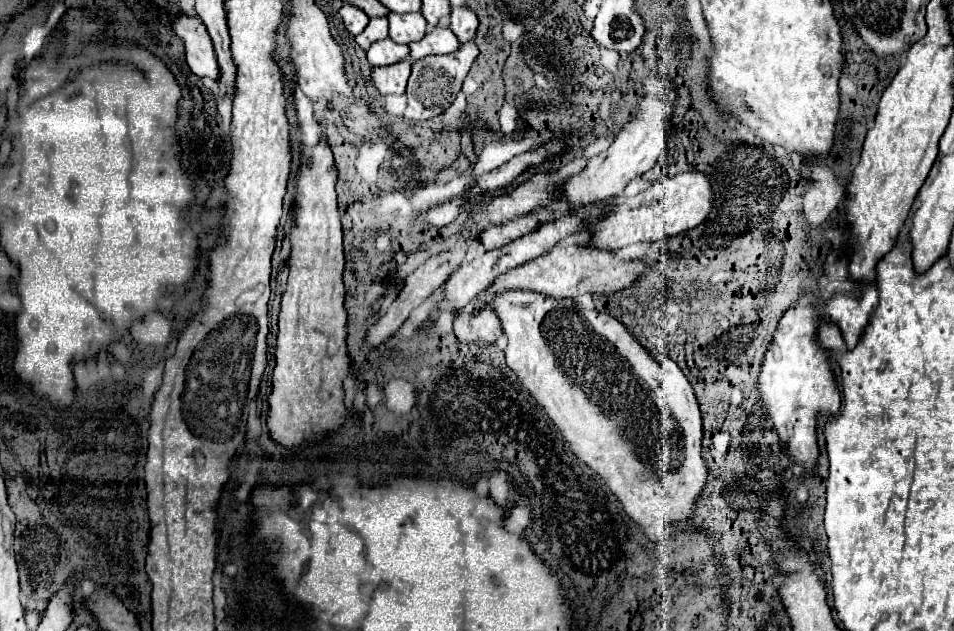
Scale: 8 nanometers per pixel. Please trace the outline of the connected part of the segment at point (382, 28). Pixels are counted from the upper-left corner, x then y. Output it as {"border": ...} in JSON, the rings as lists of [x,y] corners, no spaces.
{"border":[[[371,18],[369,24],[367,24],[367,28],[359,36],[355,36],[355,42],[363,50],[367,50],[373,42],[377,42],[381,38],[387,38],[387,34],[389,34],[387,32],[387,18]]]}

